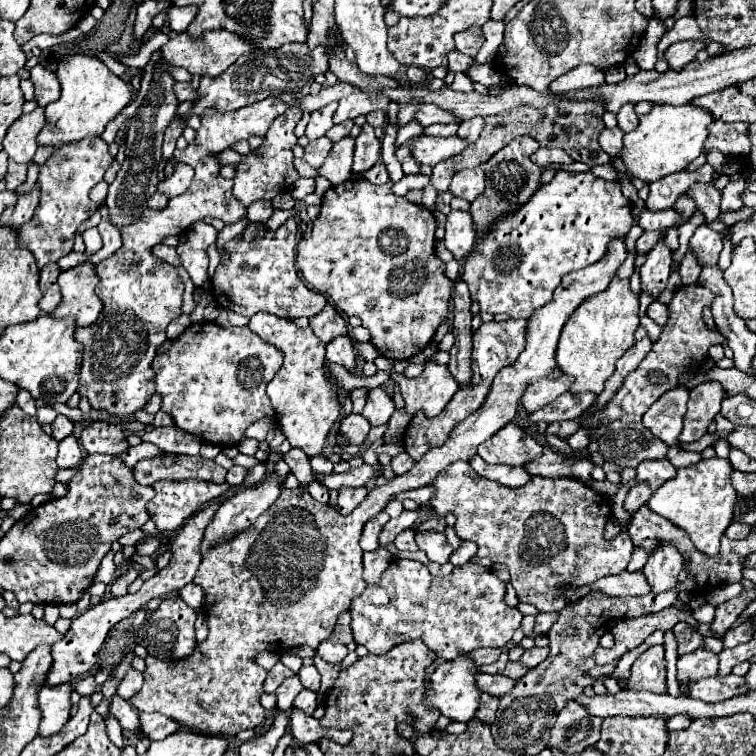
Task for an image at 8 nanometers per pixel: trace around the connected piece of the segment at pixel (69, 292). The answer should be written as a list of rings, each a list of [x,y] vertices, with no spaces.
[[[87,260],[75,268],[61,272],[59,284],[63,302],[51,316],[73,316],[77,320],[77,326],[91,326],[103,310],[103,302],[95,294],[95,286],[99,284],[95,264]]]

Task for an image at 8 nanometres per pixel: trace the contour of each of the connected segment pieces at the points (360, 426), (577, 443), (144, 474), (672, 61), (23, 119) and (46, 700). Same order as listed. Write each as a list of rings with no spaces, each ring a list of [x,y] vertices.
[[[349,414],[347,418],[341,420],[341,426],[339,426],[337,434],[345,436],[349,440],[349,444],[359,446],[367,438],[369,430],[371,430],[371,426],[361,414]]]
[[[579,428],[575,434],[571,435],[567,439],[567,441],[575,450],[587,448],[591,443],[591,438],[589,438],[589,430],[585,430],[585,428]]]
[[[157,456],[141,460],[135,466],[135,480],[139,484],[155,484],[159,480],[207,480],[215,484],[225,482],[225,470],[203,456]]]
[[[683,40],[683,42],[675,42],[665,50],[665,60],[669,64],[671,70],[681,70],[685,68],[691,60],[695,60],[695,54],[705,48],[703,42],[699,40]]]
[[[37,106],[31,114],[19,116],[11,128],[7,130],[7,136],[3,140],[3,148],[15,162],[29,164],[35,150],[37,150],[37,136],[41,128],[47,124],[45,120],[45,108]]]
[[[71,684],[65,686],[43,686],[39,690],[39,710],[41,710],[41,726],[39,736],[47,738],[57,734],[63,724],[69,720],[71,710]]]

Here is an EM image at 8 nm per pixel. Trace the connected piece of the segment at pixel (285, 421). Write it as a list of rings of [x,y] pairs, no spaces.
[[[267,312],[251,316],[247,328],[261,340],[283,350],[283,368],[267,386],[267,396],[275,408],[277,420],[291,446],[301,448],[307,456],[319,456],[325,448],[325,438],[339,418],[337,392],[331,380],[325,376],[325,346],[309,328],[299,328],[289,320],[281,320]]]

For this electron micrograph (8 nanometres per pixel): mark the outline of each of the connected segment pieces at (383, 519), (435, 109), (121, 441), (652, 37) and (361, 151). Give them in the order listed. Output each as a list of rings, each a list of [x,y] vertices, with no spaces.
[[[381,512],[381,514],[377,514],[375,518],[371,518],[365,524],[363,534],[361,534],[361,548],[363,550],[375,550],[375,548],[379,548],[377,538],[379,538],[379,532],[383,530],[383,526],[387,524],[387,520],[389,520],[387,512]]]
[[[423,104],[421,110],[415,114],[415,120],[421,122],[423,126],[431,126],[431,124],[439,124],[439,122],[459,122],[459,118],[435,104]]]
[[[89,422],[81,432],[81,444],[87,454],[121,454],[127,450],[125,434],[119,424]]]
[[[655,16],[649,22],[647,32],[643,34],[643,40],[639,44],[639,48],[633,52],[633,60],[637,62],[637,66],[643,70],[653,70],[655,62],[657,62],[657,44],[661,40],[661,36],[667,32],[667,28],[663,26],[661,20],[657,20]]]
[[[369,124],[363,126],[361,134],[355,140],[355,160],[353,160],[353,172],[365,172],[371,166],[375,166],[381,158],[381,140],[375,136],[373,128]]]

